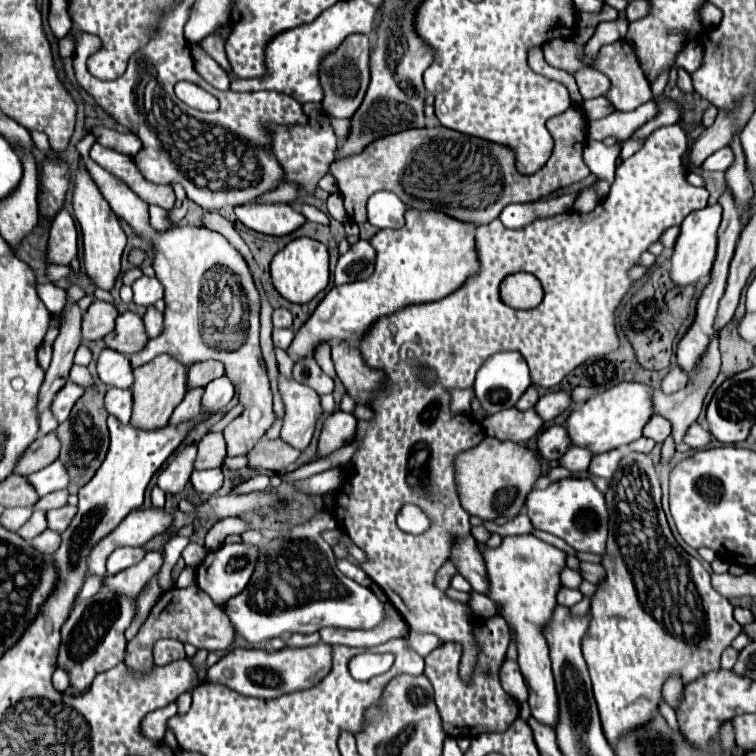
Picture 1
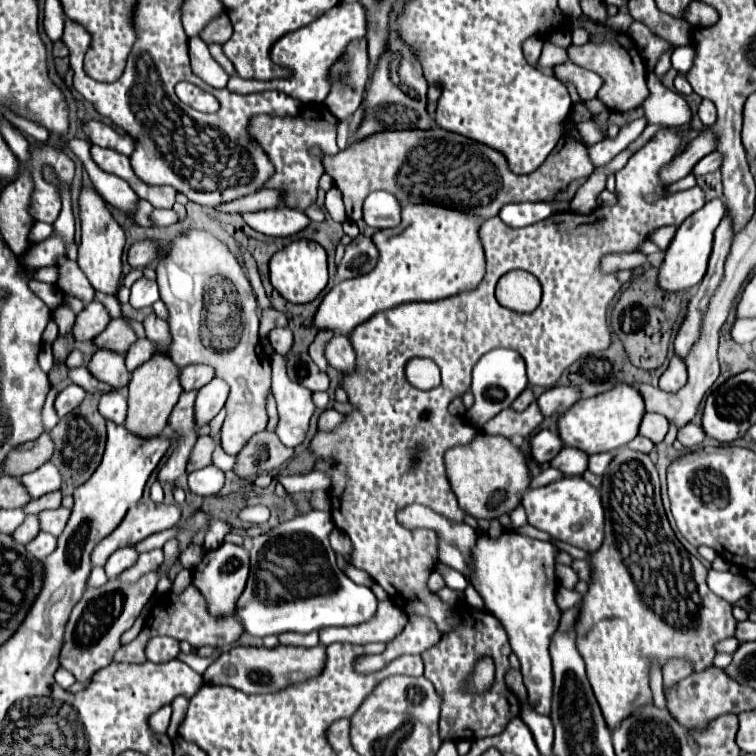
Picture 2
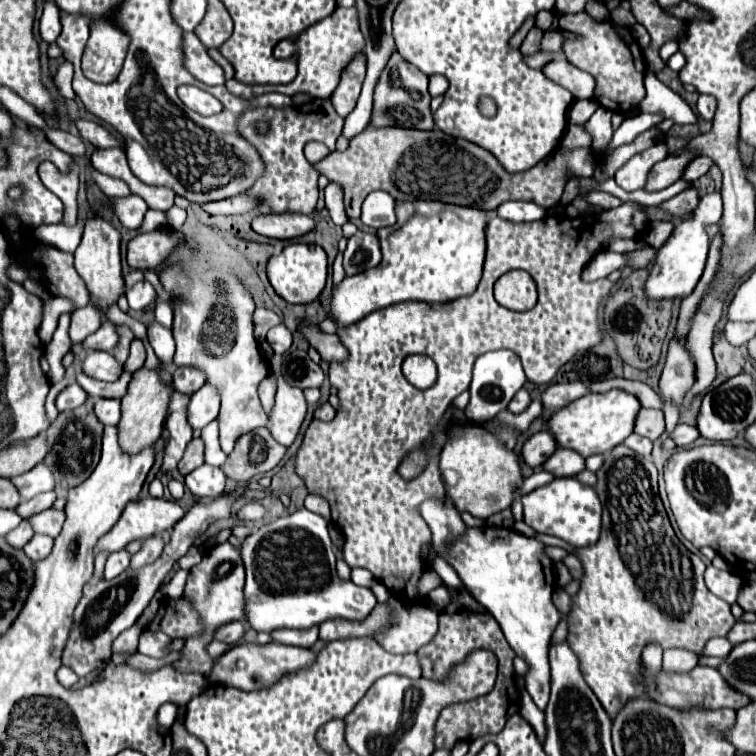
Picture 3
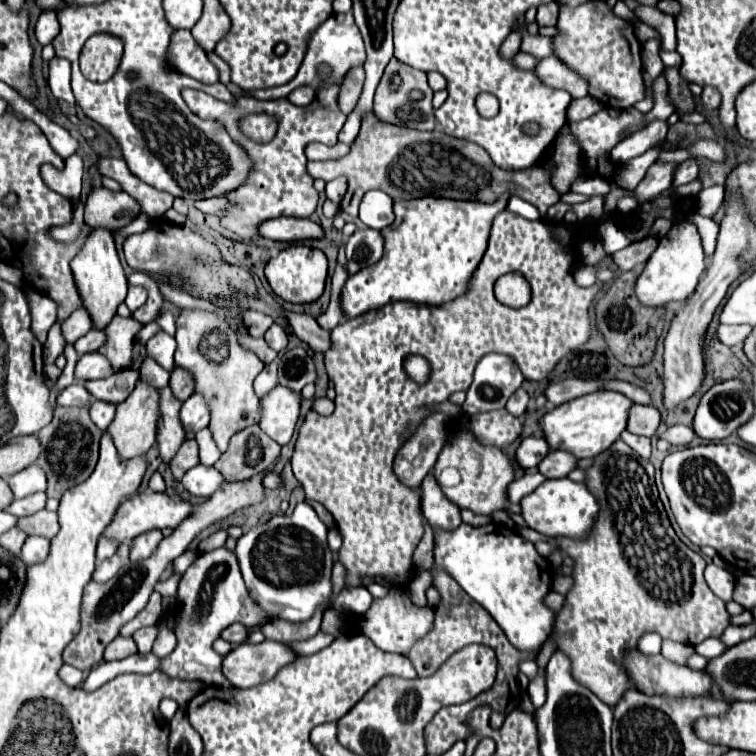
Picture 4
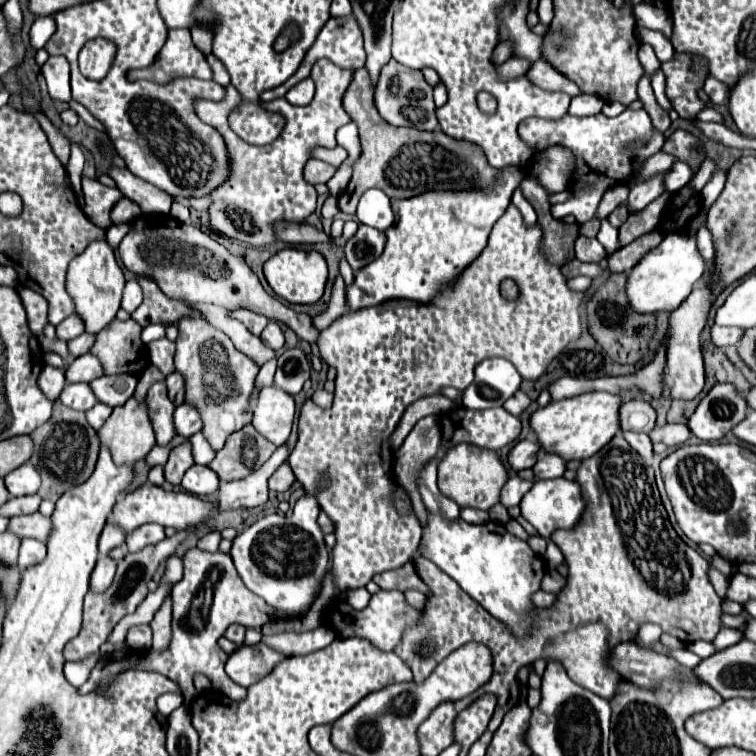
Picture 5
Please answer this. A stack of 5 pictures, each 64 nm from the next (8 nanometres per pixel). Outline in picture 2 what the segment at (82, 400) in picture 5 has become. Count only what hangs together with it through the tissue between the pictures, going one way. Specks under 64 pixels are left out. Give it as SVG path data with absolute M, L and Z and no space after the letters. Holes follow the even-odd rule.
M70 384L70 386L66 386L58 396L56 396L56 412L58 412L58 416L60 418L64 418L68 412L72 412L78 404L80 404L80 400L84 400L84 388L80 388L80 386L76 386L76 384Z

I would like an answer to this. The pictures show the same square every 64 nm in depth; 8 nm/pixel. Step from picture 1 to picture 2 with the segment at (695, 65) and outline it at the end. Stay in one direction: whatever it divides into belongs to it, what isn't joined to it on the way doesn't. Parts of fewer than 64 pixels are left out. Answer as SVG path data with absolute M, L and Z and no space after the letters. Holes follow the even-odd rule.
M690 44L674 48L674 52L672 52L672 68L676 68L682 74L686 74L692 68L694 56L696 56L696 52L694 52L694 48Z

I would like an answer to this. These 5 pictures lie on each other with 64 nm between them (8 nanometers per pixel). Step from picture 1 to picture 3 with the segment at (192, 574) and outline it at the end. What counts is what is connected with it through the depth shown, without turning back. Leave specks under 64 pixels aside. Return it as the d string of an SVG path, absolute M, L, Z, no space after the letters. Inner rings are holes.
M178 570L174 574L174 578L162 586L162 594L164 596L182 596L184 594L184 586L186 586L186 580L188 580L188 574L184 570Z

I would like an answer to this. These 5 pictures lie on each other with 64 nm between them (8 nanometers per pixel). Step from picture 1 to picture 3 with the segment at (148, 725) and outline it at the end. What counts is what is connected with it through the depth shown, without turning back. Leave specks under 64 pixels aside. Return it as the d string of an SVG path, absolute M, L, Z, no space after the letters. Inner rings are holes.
M164 704L160 710L158 710L158 714L156 714L156 722L158 722L158 726L162 726L162 728L170 728L172 724L174 724L174 716L176 716L176 704Z

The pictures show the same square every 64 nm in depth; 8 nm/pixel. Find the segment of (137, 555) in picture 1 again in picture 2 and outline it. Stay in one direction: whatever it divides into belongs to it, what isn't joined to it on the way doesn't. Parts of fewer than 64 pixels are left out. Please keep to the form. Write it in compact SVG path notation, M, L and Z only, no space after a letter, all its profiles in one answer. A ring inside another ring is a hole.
M130 546L130 548L118 548L106 562L106 574L108 578L116 578L120 572L124 572L126 568L130 568L134 562L138 560L138 552Z

